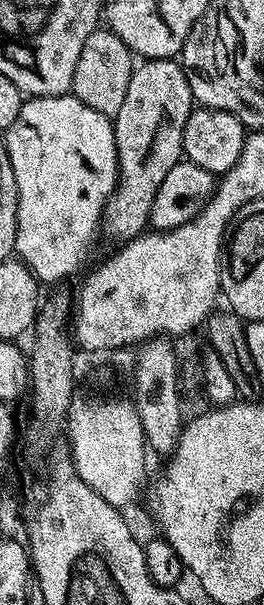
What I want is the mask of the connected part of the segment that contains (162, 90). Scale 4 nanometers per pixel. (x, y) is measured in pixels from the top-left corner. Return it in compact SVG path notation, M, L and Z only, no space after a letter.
M147 59L135 66L132 77L128 81L128 94L124 97L124 105L112 117L116 149L118 150L118 184L106 207L102 211L104 231L118 241L129 241L147 230L152 213L152 201L156 201L156 189L160 189L164 177L183 158L182 142L184 141L184 125L191 111L196 106L192 89L188 85L188 77L184 73L181 62L173 59Z

